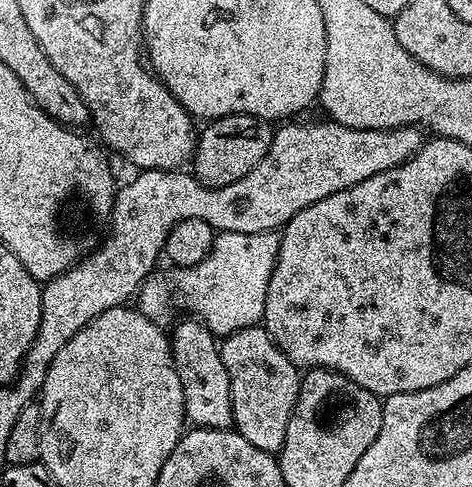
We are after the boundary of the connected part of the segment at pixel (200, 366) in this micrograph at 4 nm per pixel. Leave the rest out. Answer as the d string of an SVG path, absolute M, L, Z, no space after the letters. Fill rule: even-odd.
M187 319L170 334L171 353L175 356L175 370L183 388L183 411L186 420L200 429L232 428L235 419L235 402L231 400L231 380L229 371L221 359L220 342L210 333L203 322Z

